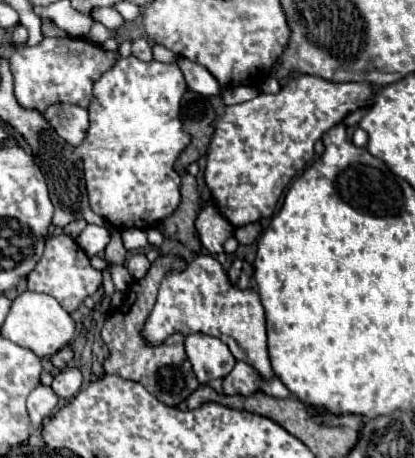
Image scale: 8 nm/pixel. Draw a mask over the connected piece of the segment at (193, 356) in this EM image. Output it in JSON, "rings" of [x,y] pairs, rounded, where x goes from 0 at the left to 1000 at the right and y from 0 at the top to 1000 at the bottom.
{"rings":[[[458,729],[443,747],[448,777],[463,790],[463,808],[482,838],[501,838],[516,825],[540,825],[569,795],[569,782],[535,742],[496,729]]]}

